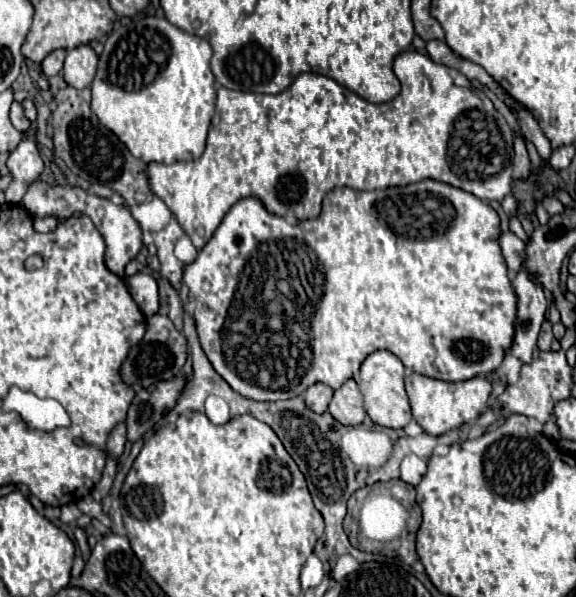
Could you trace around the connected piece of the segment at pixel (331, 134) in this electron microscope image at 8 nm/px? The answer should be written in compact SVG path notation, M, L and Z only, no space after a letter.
M416 50L398 54L394 74L402 84L402 92L392 102L374 106L332 78L314 72L300 74L290 88L274 96L258 94L256 98L252 92L218 88L216 114L202 156L192 162L176 164L150 162L146 168L150 188L168 204L196 250L212 238L224 214L238 200L248 196L258 198L266 210L276 216L286 216L292 210L298 220L316 218L322 198L336 186L384 190L426 178L466 190L480 200L502 202L512 192L514 132L496 112L490 98L474 88L458 70L438 64Z

